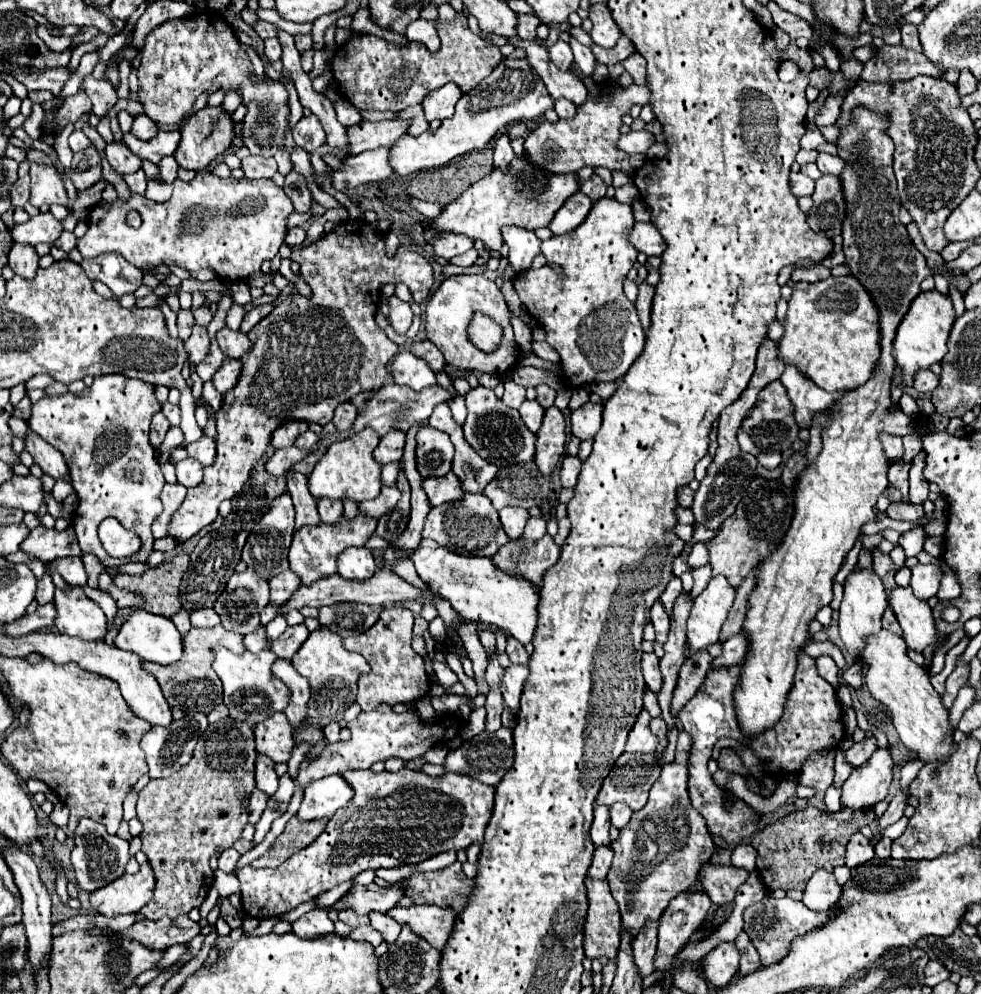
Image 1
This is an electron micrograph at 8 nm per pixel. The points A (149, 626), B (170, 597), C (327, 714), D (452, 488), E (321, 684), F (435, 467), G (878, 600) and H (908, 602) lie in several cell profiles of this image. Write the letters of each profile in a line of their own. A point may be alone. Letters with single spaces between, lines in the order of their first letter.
A
B
C E
D
F
G
H

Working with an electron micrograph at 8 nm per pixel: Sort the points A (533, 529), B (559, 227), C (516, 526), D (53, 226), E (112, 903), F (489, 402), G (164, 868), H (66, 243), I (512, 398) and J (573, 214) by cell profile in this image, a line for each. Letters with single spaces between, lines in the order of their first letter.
A
B J
C
D
E
F
G
H
I

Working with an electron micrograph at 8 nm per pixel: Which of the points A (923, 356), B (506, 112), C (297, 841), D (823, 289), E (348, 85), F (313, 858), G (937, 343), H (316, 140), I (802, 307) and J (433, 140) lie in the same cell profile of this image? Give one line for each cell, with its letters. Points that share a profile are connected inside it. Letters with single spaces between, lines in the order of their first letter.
A G
B J
C
D I
E
F
H

